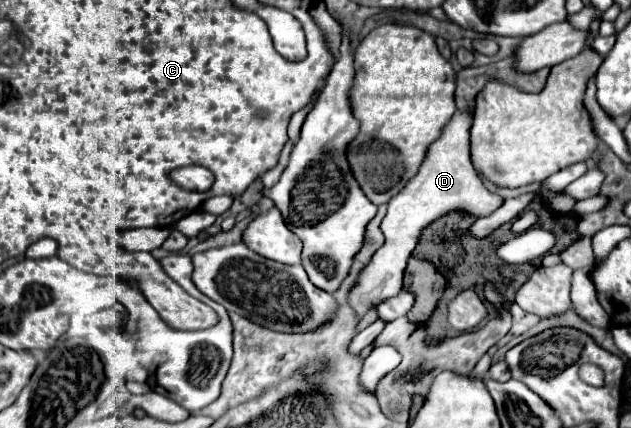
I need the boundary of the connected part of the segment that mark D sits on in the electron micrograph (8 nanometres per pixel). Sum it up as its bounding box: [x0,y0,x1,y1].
[349,111,503,315]

